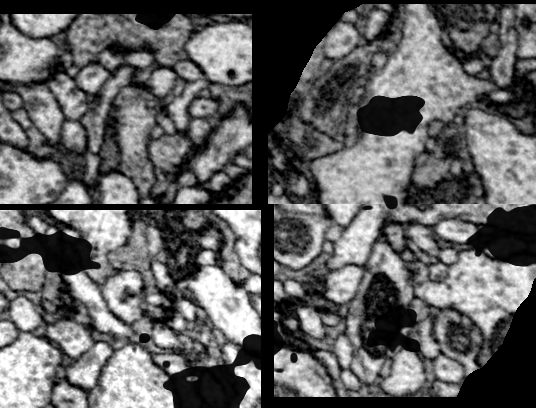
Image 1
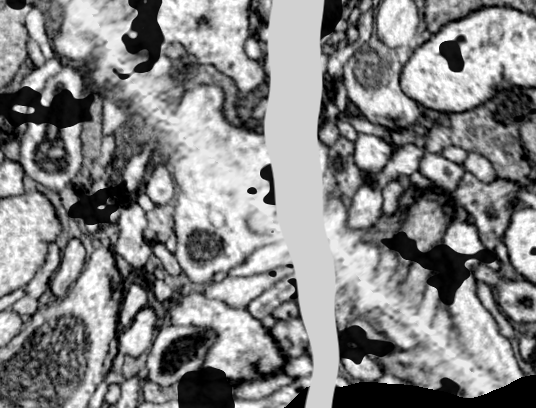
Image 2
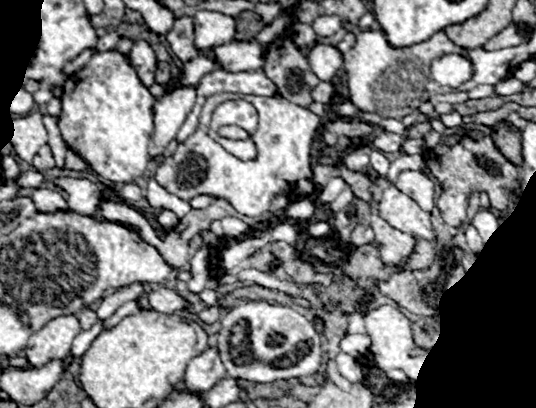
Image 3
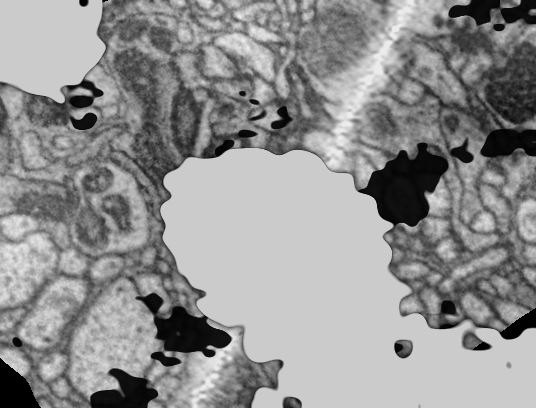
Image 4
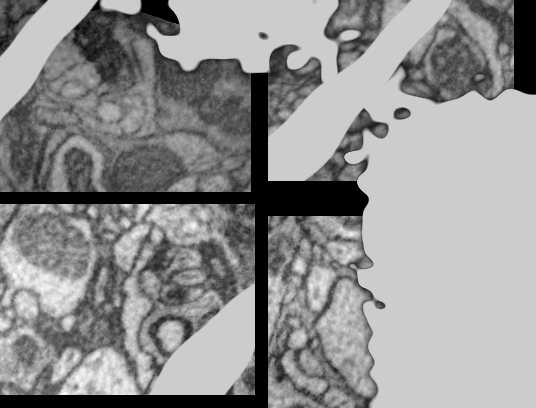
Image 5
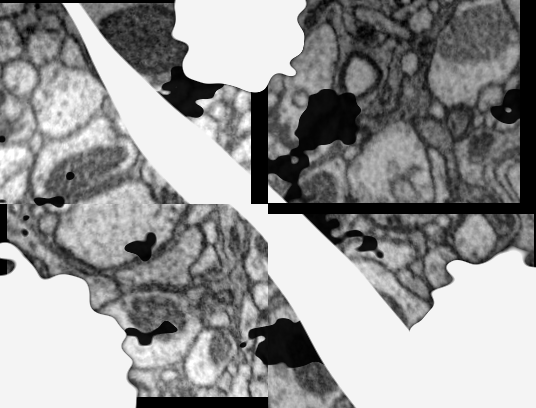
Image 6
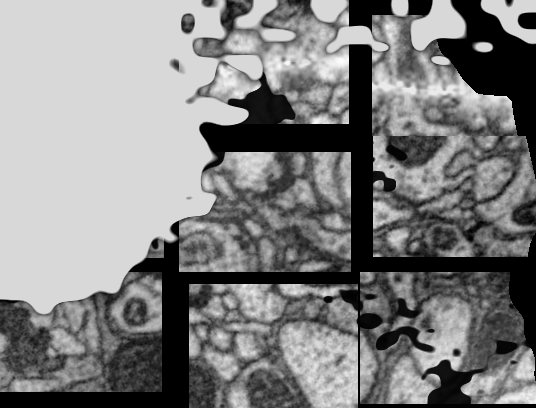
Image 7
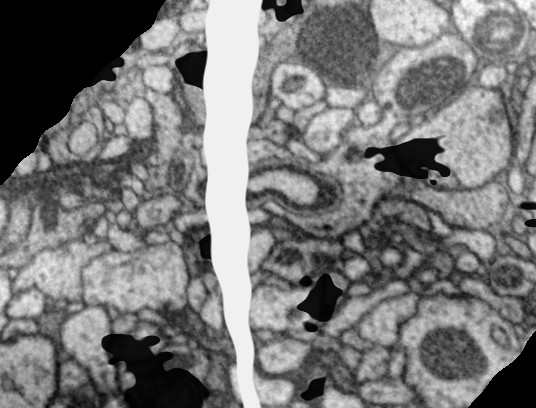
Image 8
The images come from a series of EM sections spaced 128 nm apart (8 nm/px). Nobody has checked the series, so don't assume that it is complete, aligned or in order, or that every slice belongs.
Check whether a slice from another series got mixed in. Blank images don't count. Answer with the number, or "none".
none

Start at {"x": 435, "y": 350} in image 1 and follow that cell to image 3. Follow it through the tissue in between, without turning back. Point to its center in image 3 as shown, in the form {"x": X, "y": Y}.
{"x": 109, "y": 41}

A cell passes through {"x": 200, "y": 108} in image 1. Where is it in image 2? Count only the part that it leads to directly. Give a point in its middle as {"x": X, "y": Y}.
{"x": 520, "y": 300}

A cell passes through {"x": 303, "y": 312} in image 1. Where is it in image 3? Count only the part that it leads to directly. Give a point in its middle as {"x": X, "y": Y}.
{"x": 84, "y": 195}

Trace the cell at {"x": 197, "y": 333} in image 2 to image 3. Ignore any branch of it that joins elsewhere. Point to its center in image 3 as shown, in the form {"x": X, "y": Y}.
{"x": 73, "y": 160}

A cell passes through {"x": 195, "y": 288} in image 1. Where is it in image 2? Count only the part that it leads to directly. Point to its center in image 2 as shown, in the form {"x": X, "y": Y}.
{"x": 133, "y": 246}

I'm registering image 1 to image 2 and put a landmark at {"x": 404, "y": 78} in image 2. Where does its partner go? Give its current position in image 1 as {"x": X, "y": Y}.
{"x": 26, "y": 22}

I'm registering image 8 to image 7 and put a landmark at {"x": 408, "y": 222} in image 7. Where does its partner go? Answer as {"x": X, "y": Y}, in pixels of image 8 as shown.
{"x": 482, "y": 272}

